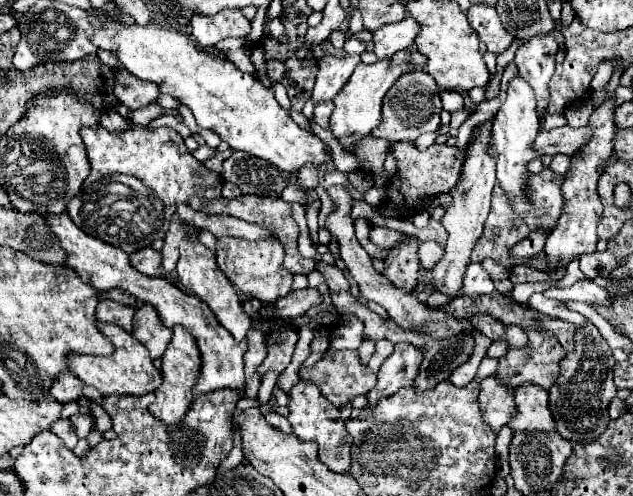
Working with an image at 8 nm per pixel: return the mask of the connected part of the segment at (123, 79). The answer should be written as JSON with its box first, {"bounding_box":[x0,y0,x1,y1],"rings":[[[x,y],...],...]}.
{"bounding_box":[115,69,159,109],"rings":[[[119,69],[115,73],[115,95],[129,109],[139,109],[159,97],[159,87],[149,81],[139,81],[125,69]]]}

